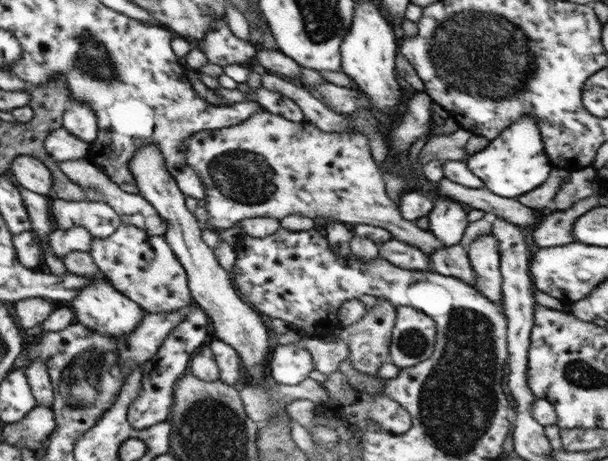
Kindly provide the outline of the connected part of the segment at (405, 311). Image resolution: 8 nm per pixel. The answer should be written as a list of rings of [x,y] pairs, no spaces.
[[[398,306],[389,346],[391,363],[405,369],[429,359],[436,335],[436,324],[430,316],[410,306]]]

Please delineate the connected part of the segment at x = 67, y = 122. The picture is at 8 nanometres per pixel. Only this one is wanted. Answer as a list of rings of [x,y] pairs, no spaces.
[[[79,100],[68,103],[63,127],[75,137],[92,144],[99,136],[98,119],[95,110]]]

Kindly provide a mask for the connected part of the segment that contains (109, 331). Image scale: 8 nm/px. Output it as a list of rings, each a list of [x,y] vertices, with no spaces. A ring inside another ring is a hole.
[[[98,273],[90,278],[92,281],[86,287],[82,287],[82,291],[76,295],[76,298],[68,303],[76,314],[75,322],[100,332],[102,336],[124,338],[125,341],[126,336],[129,336],[135,328],[142,324],[142,318],[146,316],[145,310],[142,310],[141,306],[127,297],[125,293],[114,288],[104,275]]]

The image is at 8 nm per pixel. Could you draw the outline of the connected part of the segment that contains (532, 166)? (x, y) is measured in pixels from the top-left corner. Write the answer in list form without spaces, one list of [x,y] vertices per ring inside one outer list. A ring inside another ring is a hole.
[[[522,115],[505,128],[488,146],[474,156],[465,159],[467,167],[484,181],[485,187],[498,196],[516,199],[546,182],[553,164],[546,154],[544,141],[537,120],[530,115]]]

